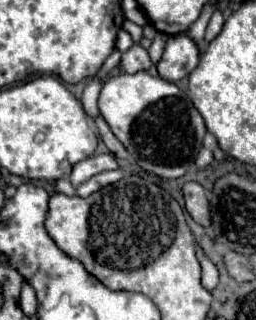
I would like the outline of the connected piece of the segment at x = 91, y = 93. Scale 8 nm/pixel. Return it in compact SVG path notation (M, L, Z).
M91 81L85 91L83 91L83 109L85 113L91 117L91 119L97 119L99 117L99 109L97 109L97 97L99 97L99 91L101 91L101 81Z

